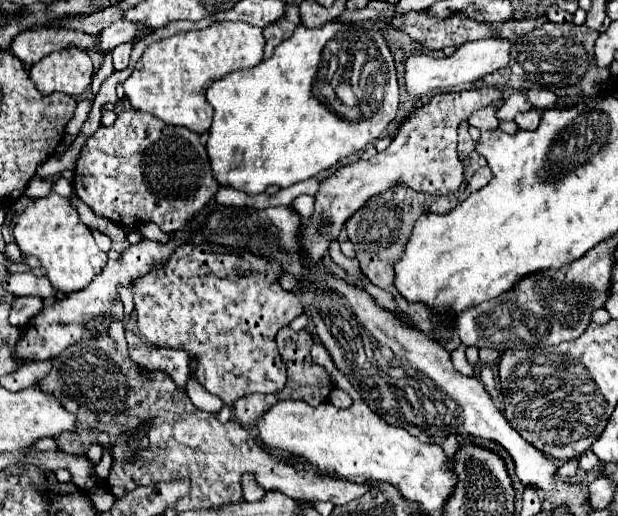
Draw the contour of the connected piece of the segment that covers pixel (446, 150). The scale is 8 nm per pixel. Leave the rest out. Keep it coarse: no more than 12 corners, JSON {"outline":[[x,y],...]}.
{"outline":[[498,87],[438,93],[388,149],[330,173],[302,219],[318,261],[372,195],[462,185],[458,127]]}

